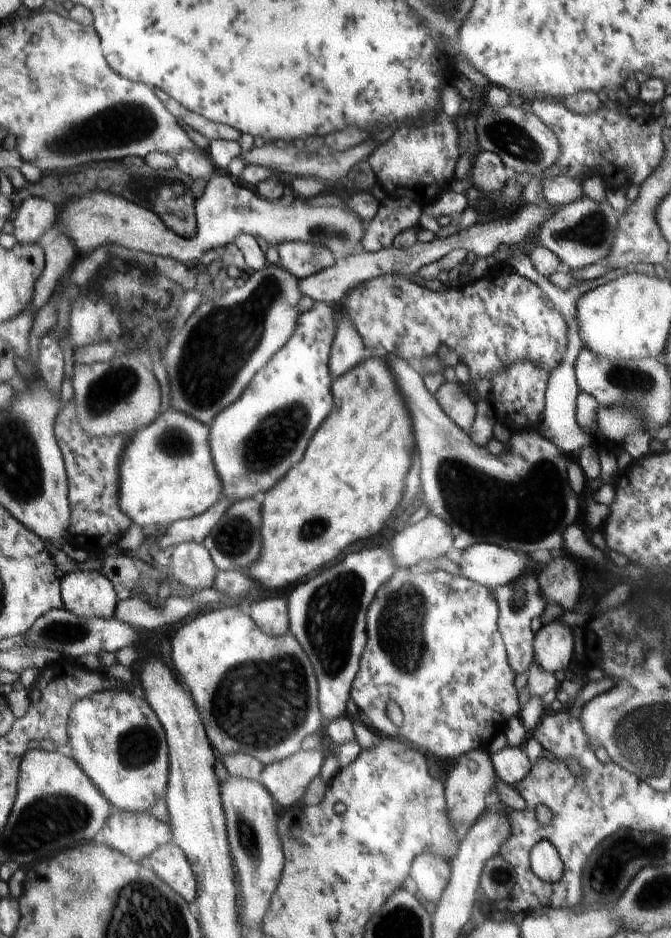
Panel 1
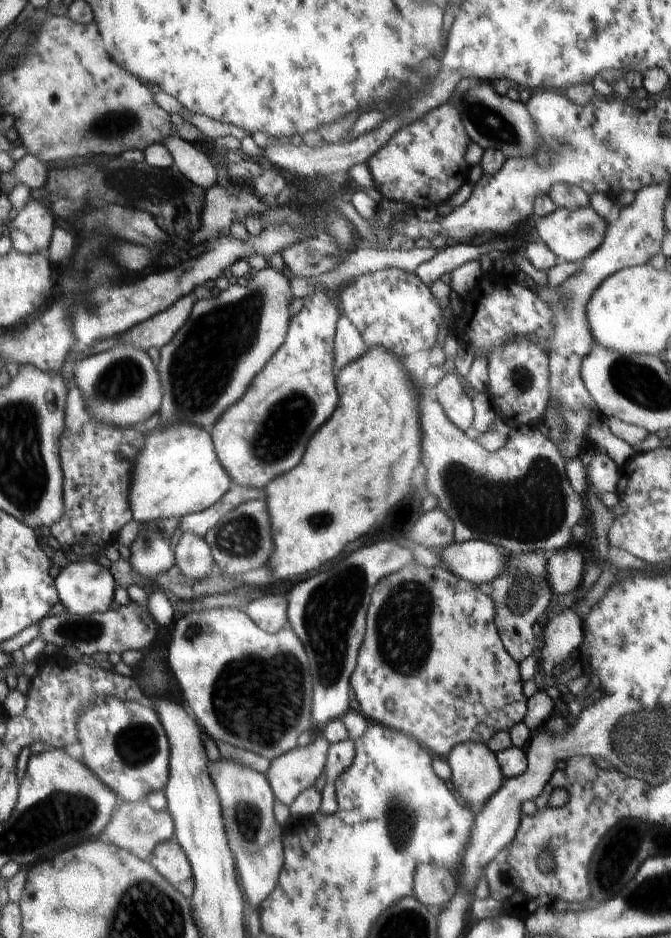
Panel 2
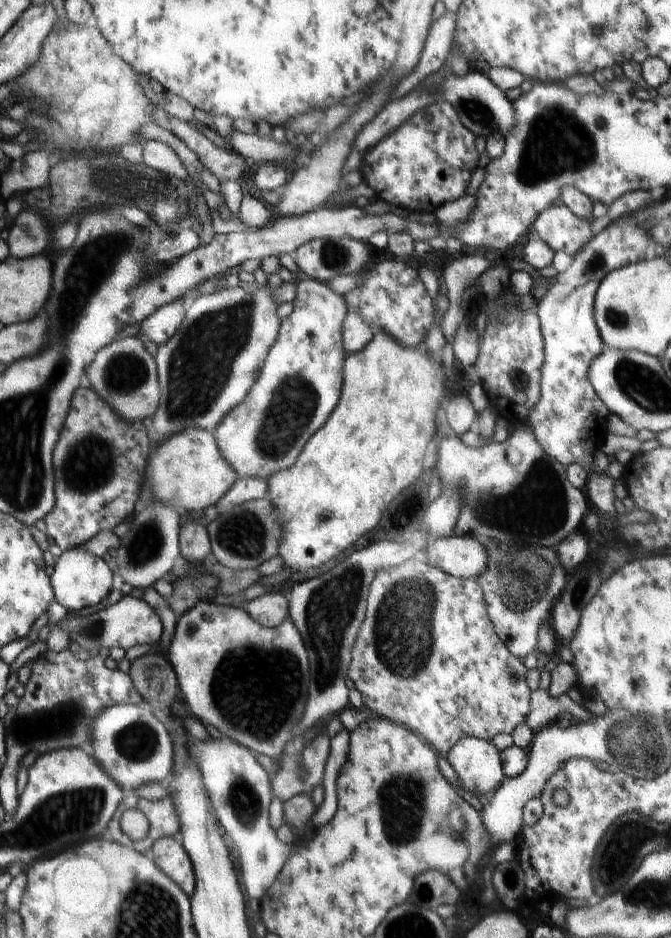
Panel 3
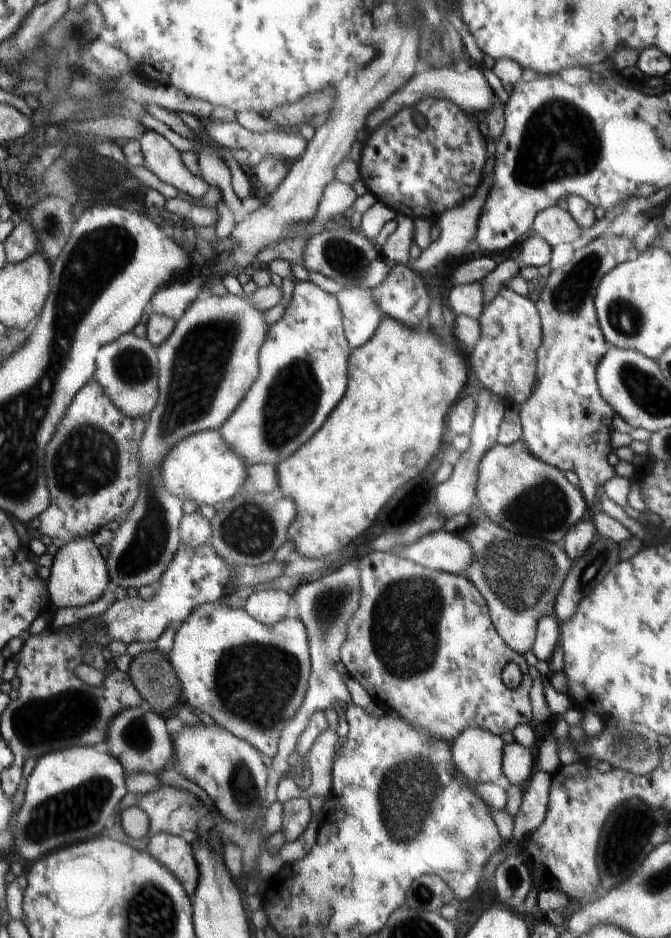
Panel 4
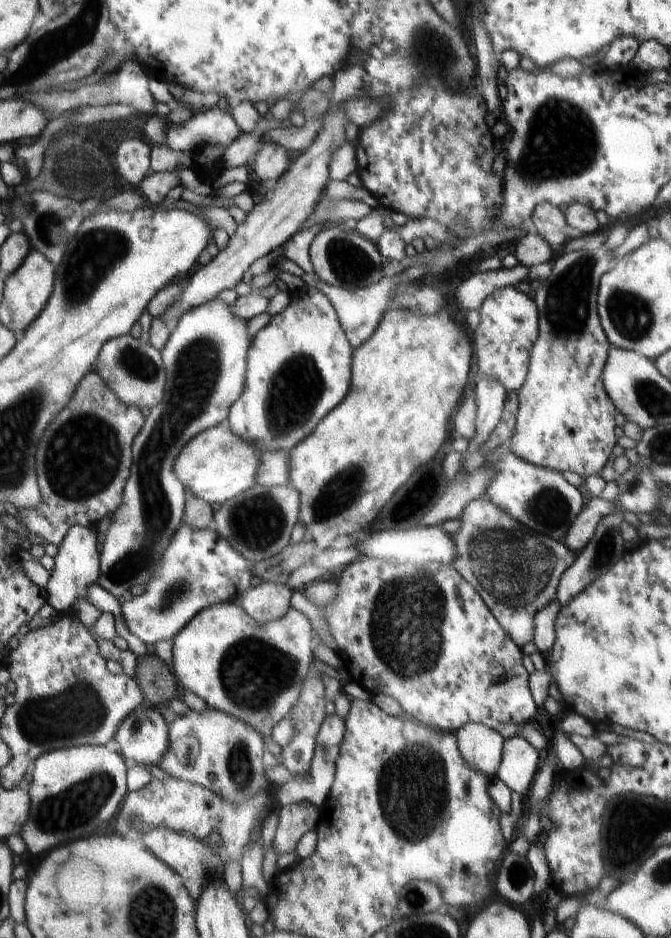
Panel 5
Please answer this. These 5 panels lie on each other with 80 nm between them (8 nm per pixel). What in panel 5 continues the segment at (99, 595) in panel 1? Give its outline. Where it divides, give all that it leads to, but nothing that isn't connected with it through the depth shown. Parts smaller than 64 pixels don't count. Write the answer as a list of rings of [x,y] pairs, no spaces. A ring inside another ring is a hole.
[[[74,524],[73,529],[66,534],[65,541],[60,542],[58,554],[54,558],[54,570],[50,574],[50,581],[45,588],[47,602],[57,612],[68,610],[76,598],[88,596],[88,588],[96,585],[100,578],[100,554],[97,550],[98,540],[96,532],[88,526]]]

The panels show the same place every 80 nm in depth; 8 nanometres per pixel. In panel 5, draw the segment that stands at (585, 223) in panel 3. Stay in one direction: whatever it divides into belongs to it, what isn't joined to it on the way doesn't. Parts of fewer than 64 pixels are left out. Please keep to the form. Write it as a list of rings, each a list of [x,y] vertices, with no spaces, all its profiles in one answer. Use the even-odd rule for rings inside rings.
[[[538,202],[538,206],[534,206],[531,218],[538,230],[538,235],[548,240],[550,246],[565,245],[568,242],[566,240],[568,222],[566,222],[565,214],[558,210],[558,207],[550,202]]]

